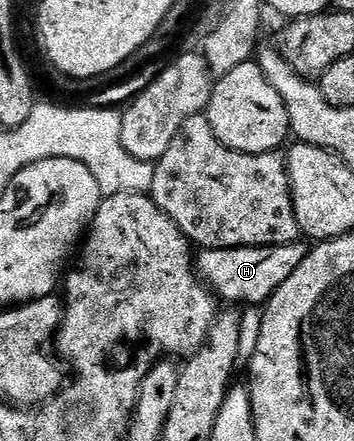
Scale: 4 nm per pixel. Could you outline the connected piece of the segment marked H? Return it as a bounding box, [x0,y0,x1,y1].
[195,241,310,305]

